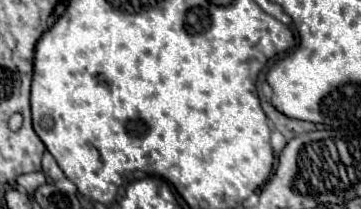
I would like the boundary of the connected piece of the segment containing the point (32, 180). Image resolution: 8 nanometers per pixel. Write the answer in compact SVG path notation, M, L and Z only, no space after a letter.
M28 173L28 175L20 175L20 177L16 179L16 183L18 183L18 187L26 189L28 193L34 193L34 189L36 189L38 185L46 183L46 175L44 175L44 173Z

